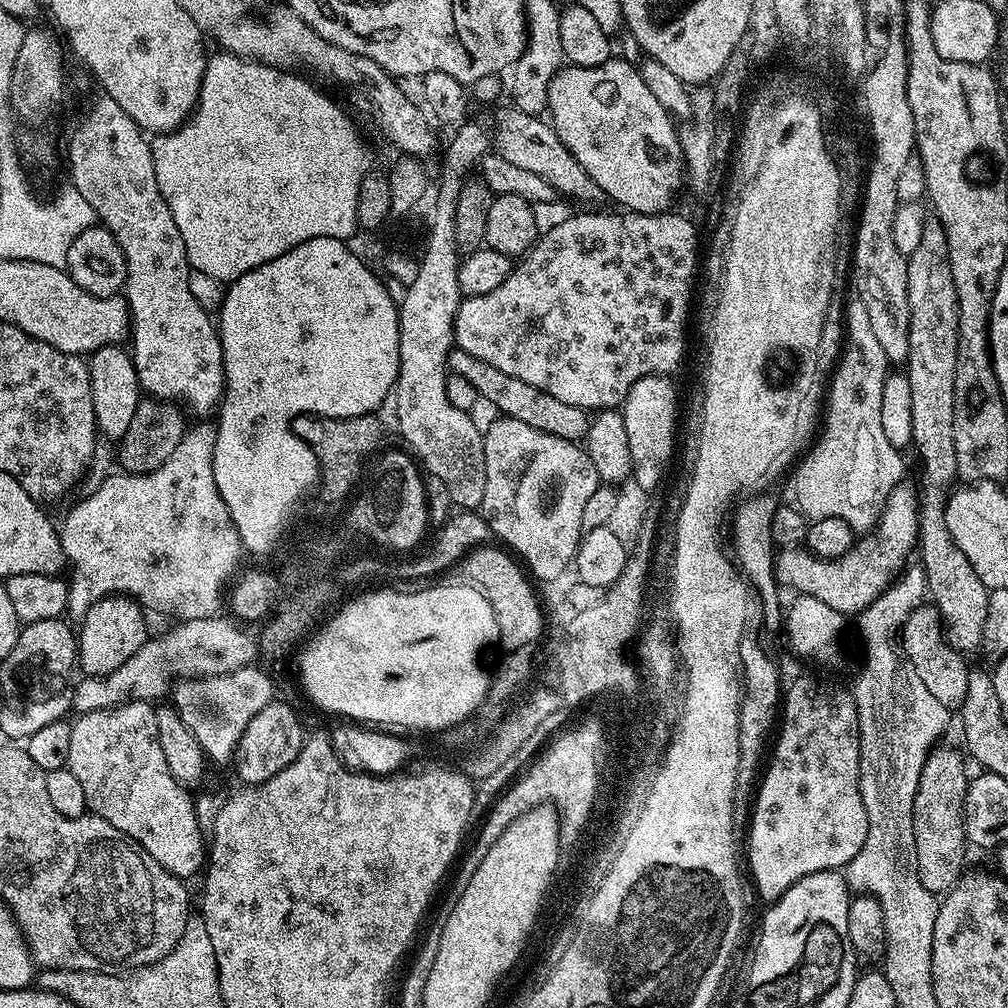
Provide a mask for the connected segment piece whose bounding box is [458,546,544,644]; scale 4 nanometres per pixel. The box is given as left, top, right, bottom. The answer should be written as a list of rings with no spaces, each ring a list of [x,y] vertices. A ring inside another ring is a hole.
[[[481,546],[468,553],[458,565],[459,579],[477,588],[492,604],[496,630],[501,641],[504,639],[508,644],[532,644],[544,632],[544,616],[540,613],[542,604],[537,589],[528,585],[529,577],[525,569],[503,547],[492,547]]]

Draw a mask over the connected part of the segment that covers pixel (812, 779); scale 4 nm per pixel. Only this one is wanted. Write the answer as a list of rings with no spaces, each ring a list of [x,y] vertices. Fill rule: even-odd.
[[[800,676],[792,685],[787,685],[782,696],[782,719],[779,721],[780,741],[772,752],[772,761],[768,764],[768,773],[761,775],[758,787],[754,792],[754,807],[750,812],[750,827],[746,832],[746,868],[752,871],[752,880],[756,883],[756,892],[767,902],[774,902],[794,886],[803,876],[815,872],[831,872],[843,869],[862,850],[862,842],[866,842],[866,806],[862,806],[862,790],[860,789],[860,731],[858,730],[858,714],[852,693],[847,687],[839,688],[828,680],[819,680],[816,676]]]

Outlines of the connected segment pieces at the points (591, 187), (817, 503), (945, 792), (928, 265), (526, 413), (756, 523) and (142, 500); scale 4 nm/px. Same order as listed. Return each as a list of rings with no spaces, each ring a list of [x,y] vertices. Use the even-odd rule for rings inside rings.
[[[508,106],[505,112],[500,112],[496,116],[496,132],[494,128],[494,148],[506,162],[514,162],[522,170],[530,170],[533,174],[538,174],[541,178],[546,178],[550,186],[561,197],[569,201],[581,200],[581,205],[596,206],[599,200],[605,199],[603,190],[578,166],[578,158],[566,150],[566,146],[555,130],[552,129],[551,123],[539,115],[523,113],[522,110]]]
[[[854,302],[848,308],[848,341],[844,344],[840,365],[837,366],[836,373],[832,376],[832,386],[830,382],[830,387],[826,392],[828,417],[824,416],[822,420],[824,433],[821,434],[820,441],[809,450],[808,457],[806,457],[806,452],[794,468],[794,471],[796,470],[794,504],[808,517],[809,521],[833,516],[842,518],[842,522],[851,526],[853,533],[867,533],[875,529],[888,496],[905,479],[904,460],[900,457],[903,456],[901,449],[890,446],[886,433],[882,430],[882,390],[884,378],[889,371],[889,360],[882,352],[876,335],[870,330],[866,306],[860,302]]]
[[[936,746],[928,753],[918,778],[918,794],[914,794],[914,838],[918,878],[933,894],[947,893],[965,875],[964,851],[970,848],[964,833],[964,799],[970,772],[964,769],[965,757],[952,748]],[[964,759],[964,760],[963,760]]]
[[[939,222],[925,223],[922,230],[922,242],[918,250],[907,257],[908,292],[910,306],[909,352],[906,359],[906,371],[910,382],[910,415],[914,418],[912,444],[920,455],[920,538],[918,541],[919,563],[928,579],[927,595],[935,605],[943,620],[944,637],[954,651],[961,654],[980,652],[982,648],[982,626],[986,624],[989,589],[974,574],[974,566],[958,550],[950,530],[946,530],[946,506],[948,497],[957,479],[956,459],[954,458],[954,374],[956,373],[956,351],[958,350],[958,298],[954,278],[950,270],[950,258],[946,246],[946,234]]]
[[[453,347],[448,354],[446,367],[451,375],[469,380],[482,398],[494,402],[501,416],[518,418],[518,422],[526,422],[526,426],[534,426],[534,430],[549,432],[563,440],[580,442],[588,435],[590,416],[585,409],[570,406],[566,402],[558,402],[554,394],[546,394],[546,390],[538,390],[538,386],[530,386],[530,382],[513,378],[503,370],[490,366],[490,362],[482,362],[482,358],[474,358],[474,354],[466,354],[466,350]]]
[[[752,494],[747,498],[741,499],[739,503],[735,505],[734,515],[730,520],[730,532],[732,528],[732,548],[734,553],[735,563],[738,565],[749,589],[753,593],[756,592],[760,595],[759,607],[764,613],[764,628],[770,630],[770,628],[779,629],[782,624],[782,604],[780,608],[780,592],[778,587],[778,581],[776,578],[776,561],[774,557],[774,545],[772,542],[772,535],[770,534],[770,522],[774,518],[778,507],[778,500],[774,497],[768,496],[770,494]]]
[[[201,421],[200,425],[192,427],[185,433],[182,442],[178,444],[166,462],[152,472],[146,475],[130,475],[125,472],[114,472],[106,476],[104,480],[94,486],[94,490],[84,499],[82,499],[66,516],[64,524],[60,526],[60,545],[63,547],[64,557],[72,566],[72,576],[68,578],[68,598],[66,606],[67,617],[78,624],[83,620],[86,610],[94,602],[100,600],[106,595],[125,594],[137,600],[137,603],[147,611],[168,612],[176,615],[179,621],[197,620],[198,618],[208,618],[217,615],[220,609],[220,602],[224,600],[224,590],[233,581],[235,574],[239,571],[238,564],[241,554],[244,554],[243,545],[240,543],[240,536],[237,534],[237,528],[230,518],[229,511],[226,510],[226,504],[222,502],[221,495],[218,494],[217,483],[214,482],[213,474],[213,444],[216,441],[216,430],[213,423]]]

